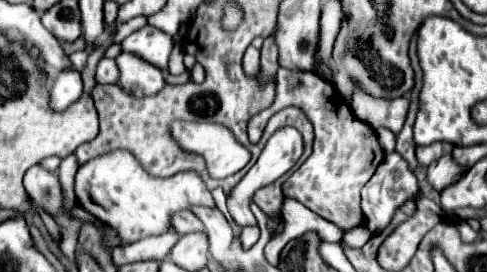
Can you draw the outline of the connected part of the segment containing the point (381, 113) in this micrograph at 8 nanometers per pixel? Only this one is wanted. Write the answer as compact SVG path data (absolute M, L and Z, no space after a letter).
M356 85L352 99L351 109L357 119L372 125L374 129L388 127L388 129L394 129L394 133L400 133L406 121L408 105L410 105L408 97L402 97L402 99L376 98L366 93L360 85Z

